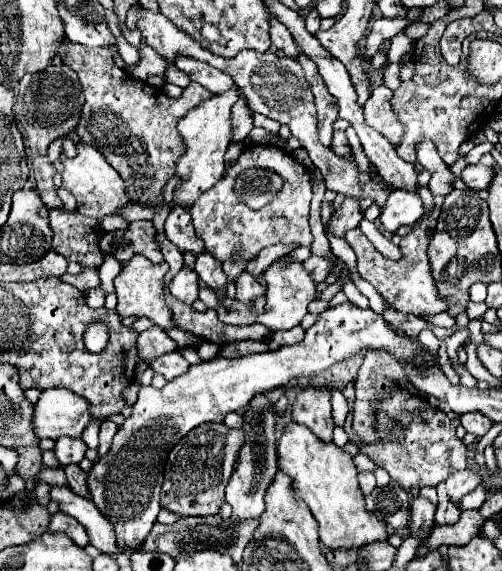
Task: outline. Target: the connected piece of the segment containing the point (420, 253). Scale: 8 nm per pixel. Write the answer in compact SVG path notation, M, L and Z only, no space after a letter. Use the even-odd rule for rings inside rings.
M434 209L426 219L418 221L414 231L408 233L402 243L400 243L400 251L402 251L402 259L400 261L392 261L382 257L374 245L370 243L370 239L356 227L350 229L350 233L346 233L346 241L350 243L350 247L354 249L356 257L358 257L358 273L362 279L366 279L368 283L374 285L374 289L388 301L388 305L400 313L412 313L416 317L426 317L426 315L436 315L442 311L450 309L450 303L446 297L438 295L438 287L436 281L432 277L432 267L430 267L430 259L428 259L428 239L426 239L426 231L430 227L436 225L436 217L438 217L438 209Z

